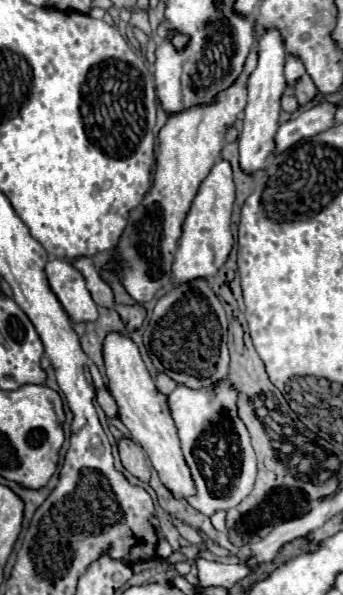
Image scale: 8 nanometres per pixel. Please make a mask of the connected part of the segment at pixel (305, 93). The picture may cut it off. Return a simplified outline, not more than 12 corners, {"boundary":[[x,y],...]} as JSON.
{"boundary":[[308,75],[296,83],[294,95],[300,105],[316,93],[316,85]]}

